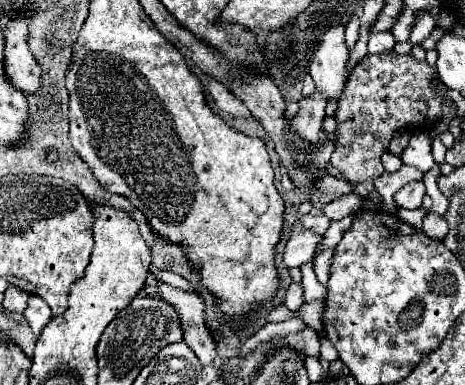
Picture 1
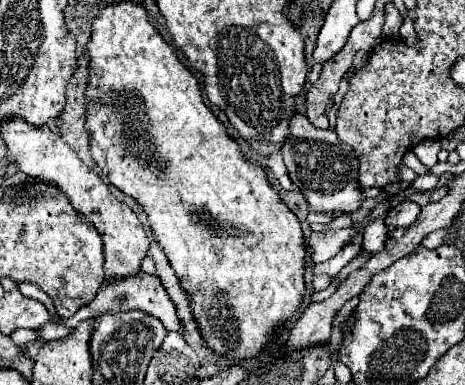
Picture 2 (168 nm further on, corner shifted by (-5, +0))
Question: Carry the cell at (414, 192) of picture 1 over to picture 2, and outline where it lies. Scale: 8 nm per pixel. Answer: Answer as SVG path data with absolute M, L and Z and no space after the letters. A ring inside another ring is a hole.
M401 200L395 208L391 208L389 210L389 214L387 214L387 228L389 228L389 232L393 230L393 226L397 228L397 226L401 226L401 228L407 228L407 226L411 226L413 222L415 222L415 218L419 218L419 210L421 210L421 206L417 204L417 202L411 202L411 200Z

